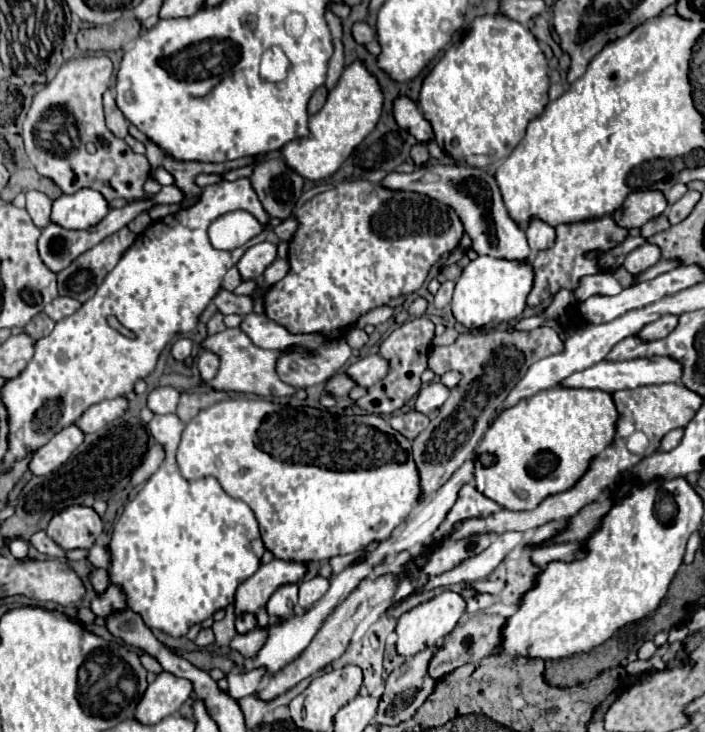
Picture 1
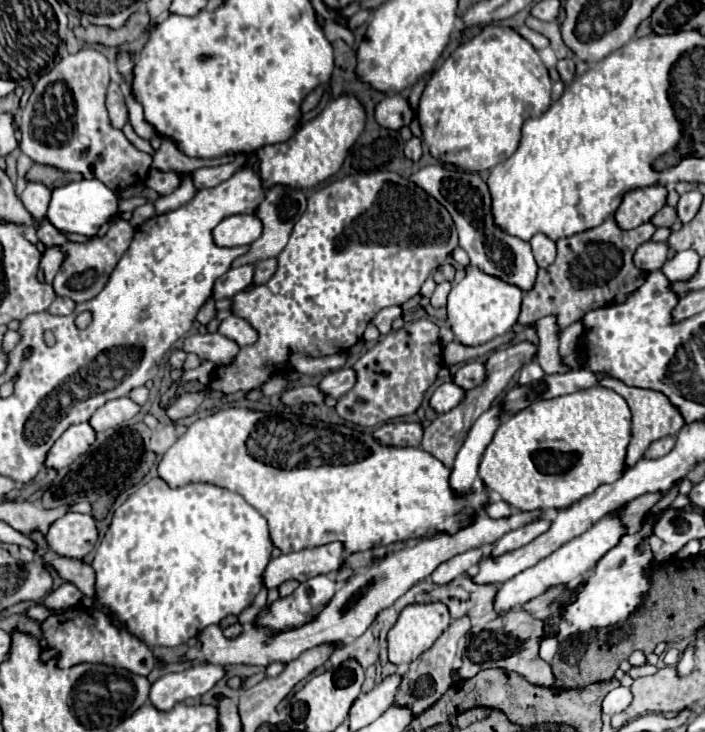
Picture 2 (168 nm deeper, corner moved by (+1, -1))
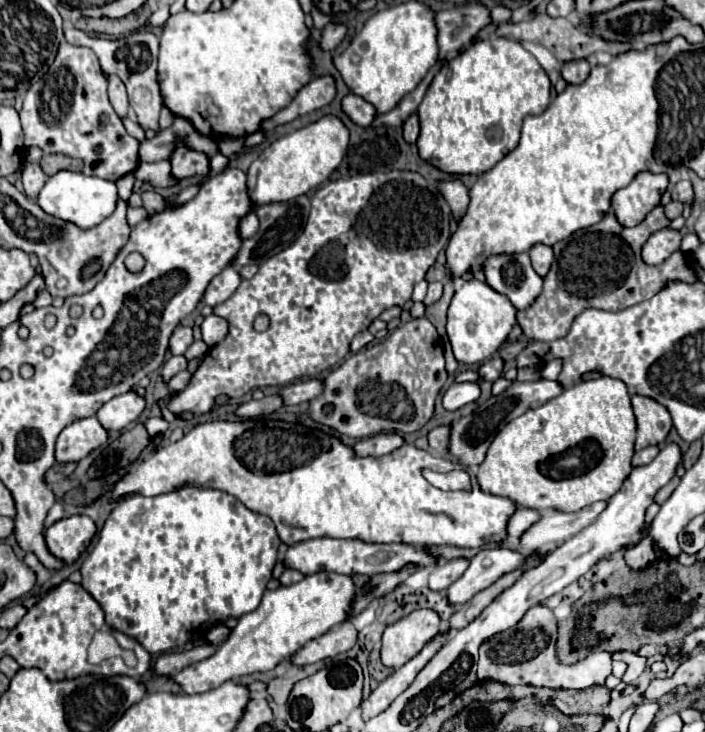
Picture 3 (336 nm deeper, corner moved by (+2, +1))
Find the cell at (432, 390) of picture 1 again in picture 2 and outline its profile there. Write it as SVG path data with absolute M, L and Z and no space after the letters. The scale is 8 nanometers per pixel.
M446 382L446 384L440 384L440 386L434 390L434 394L432 394L432 398L430 398L430 406L432 406L438 414L442 414L442 412L448 412L448 410L452 410L454 406L458 406L458 404L464 400L464 396L466 396L466 390L464 390L464 388L460 388L460 386L454 384L454 382Z

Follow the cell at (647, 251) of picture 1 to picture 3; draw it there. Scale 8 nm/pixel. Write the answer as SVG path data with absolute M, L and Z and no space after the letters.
M663 228L659 232L655 232L643 246L643 262L645 264L661 264L663 260L667 260L673 252L677 252L681 246L681 234L677 230L671 228Z

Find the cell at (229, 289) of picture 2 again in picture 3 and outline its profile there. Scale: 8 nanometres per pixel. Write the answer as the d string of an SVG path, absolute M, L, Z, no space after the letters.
M229 264L221 274L217 274L205 292L205 304L209 306L217 306L221 302L225 302L227 298L231 298L231 294L237 290L237 286L241 284L241 274L235 270L233 264Z

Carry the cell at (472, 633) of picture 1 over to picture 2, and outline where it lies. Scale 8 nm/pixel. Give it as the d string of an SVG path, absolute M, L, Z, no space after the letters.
M516 608L514 612L508 612L504 616L498 616L498 618L490 620L488 624L474 626L472 634L468 636L470 644L468 644L466 656L462 658L462 668L458 674L462 680L468 680L468 678L476 676L480 670L502 668L502 670L516 672L516 674L524 676L534 686L552 688L556 682L552 668L548 662L544 662L538 656L538 648L540 648L540 642L544 636L546 636L544 634L544 620L534 618L532 614L528 614L522 608Z

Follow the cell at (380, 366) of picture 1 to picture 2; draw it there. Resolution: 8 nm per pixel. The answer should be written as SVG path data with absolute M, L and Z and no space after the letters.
M348 366L326 374L318 384L320 392L328 398L338 398L338 396L346 394L352 386L354 386L354 370Z

